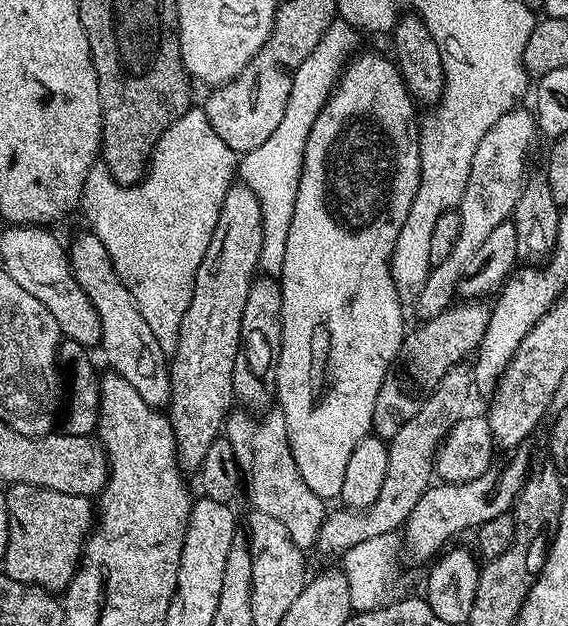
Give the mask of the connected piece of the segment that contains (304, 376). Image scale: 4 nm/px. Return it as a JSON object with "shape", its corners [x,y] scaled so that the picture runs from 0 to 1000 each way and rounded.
{"shape":[[[639,81],[625,88],[602,110],[592,139],[574,155],[574,168],[549,195],[549,208],[539,222],[535,259],[528,291],[521,304],[521,329],[514,342],[514,361],[507,361],[507,387],[500,406],[500,425],[493,436],[496,457],[496,558],[489,580],[489,623],[486,628],[488,650],[496,653],[500,674],[507,681],[507,706],[514,719],[514,732],[521,732],[521,744],[528,744],[528,764],[535,764],[542,783],[576,802],[593,800],[602,791],[606,776],[606,744],[613,744],[613,732],[620,732],[620,719],[634,712],[634,706],[655,690],[655,655],[662,655],[662,629],[669,629],[669,610],[687,596],[701,564],[708,561],[708,486],[690,431],[687,407],[694,404],[697,387],[704,380],[704,367],[711,361],[711,348],[718,348],[718,335],[725,335],[725,323],[736,308],[743,273],[739,272],[739,233],[736,232],[738,187],[729,187],[732,168],[722,145],[715,141],[711,125],[701,104],[685,88],[664,89],[658,83]]]}

